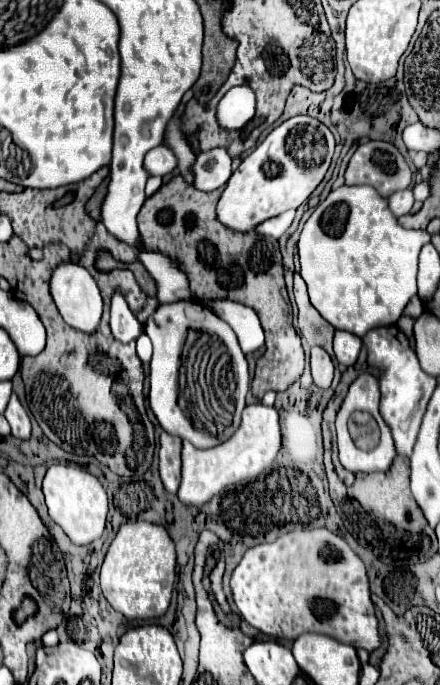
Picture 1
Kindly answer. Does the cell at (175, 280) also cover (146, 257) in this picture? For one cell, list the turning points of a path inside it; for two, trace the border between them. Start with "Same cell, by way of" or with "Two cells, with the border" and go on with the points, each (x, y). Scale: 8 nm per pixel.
Same cell, by way of (161, 268)

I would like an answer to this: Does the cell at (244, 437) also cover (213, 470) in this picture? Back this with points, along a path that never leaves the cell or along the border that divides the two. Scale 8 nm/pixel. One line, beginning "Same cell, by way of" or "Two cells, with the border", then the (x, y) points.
Same cell, by way of (230, 456)

